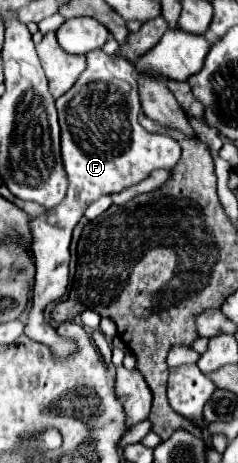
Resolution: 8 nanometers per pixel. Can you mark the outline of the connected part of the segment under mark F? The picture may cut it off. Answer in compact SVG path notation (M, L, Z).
M90 50L86 60L88 68L80 74L74 86L56 100L62 128L62 160L70 182L68 194L56 208L38 218L30 218L36 278L24 334L36 342L48 344L58 358L66 358L66 354L76 350L76 346L66 338L58 338L56 330L44 320L42 310L48 302L58 300L66 292L70 262L68 246L72 230L82 218L86 206L100 196L110 196L142 182L152 170L170 170L180 160L180 146L174 138L166 134L150 134L138 124L140 100L132 64L118 54L108 56L102 50Z

